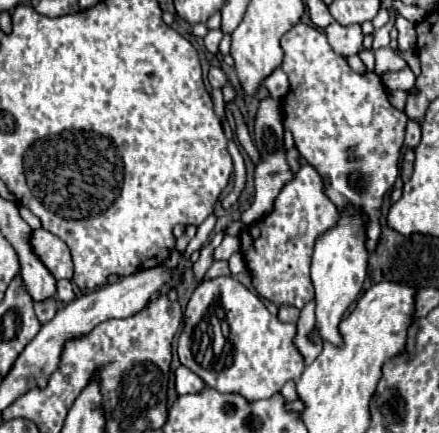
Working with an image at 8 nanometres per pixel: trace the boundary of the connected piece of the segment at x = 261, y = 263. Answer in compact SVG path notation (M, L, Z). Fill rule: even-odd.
M303 164L295 174L295 180L277 196L273 212L247 226L247 232L241 236L241 254L253 274L253 284L263 298L269 298L277 306L291 304L297 308L303 308L303 304L313 298L313 284L309 278L311 244L323 228L335 224L335 216L339 216L339 210L325 194L319 172L311 164Z

